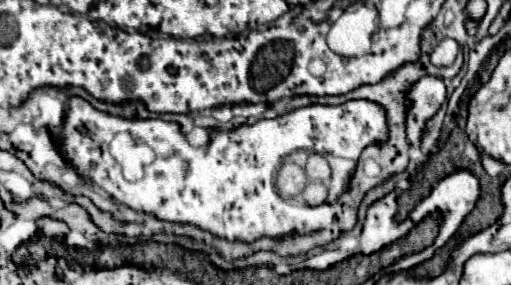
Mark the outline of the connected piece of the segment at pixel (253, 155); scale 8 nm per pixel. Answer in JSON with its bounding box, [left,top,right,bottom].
[60,98,386,242]

